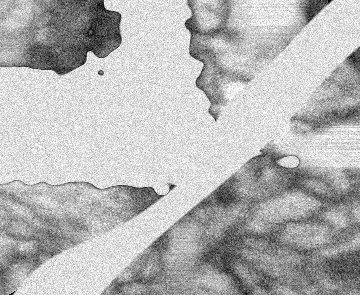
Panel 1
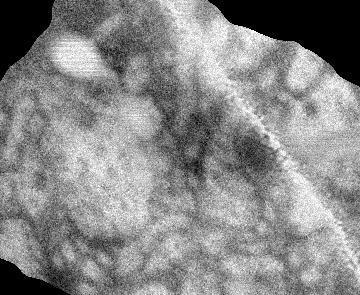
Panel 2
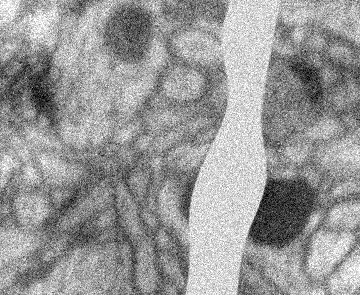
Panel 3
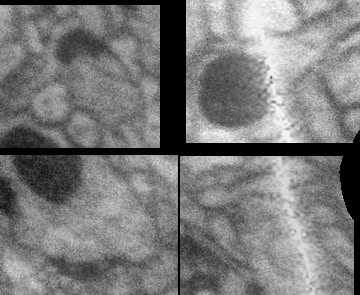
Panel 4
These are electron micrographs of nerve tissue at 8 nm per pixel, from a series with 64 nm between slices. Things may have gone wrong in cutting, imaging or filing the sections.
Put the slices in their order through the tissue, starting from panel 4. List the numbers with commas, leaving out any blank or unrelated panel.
4, 3, 2, 1

